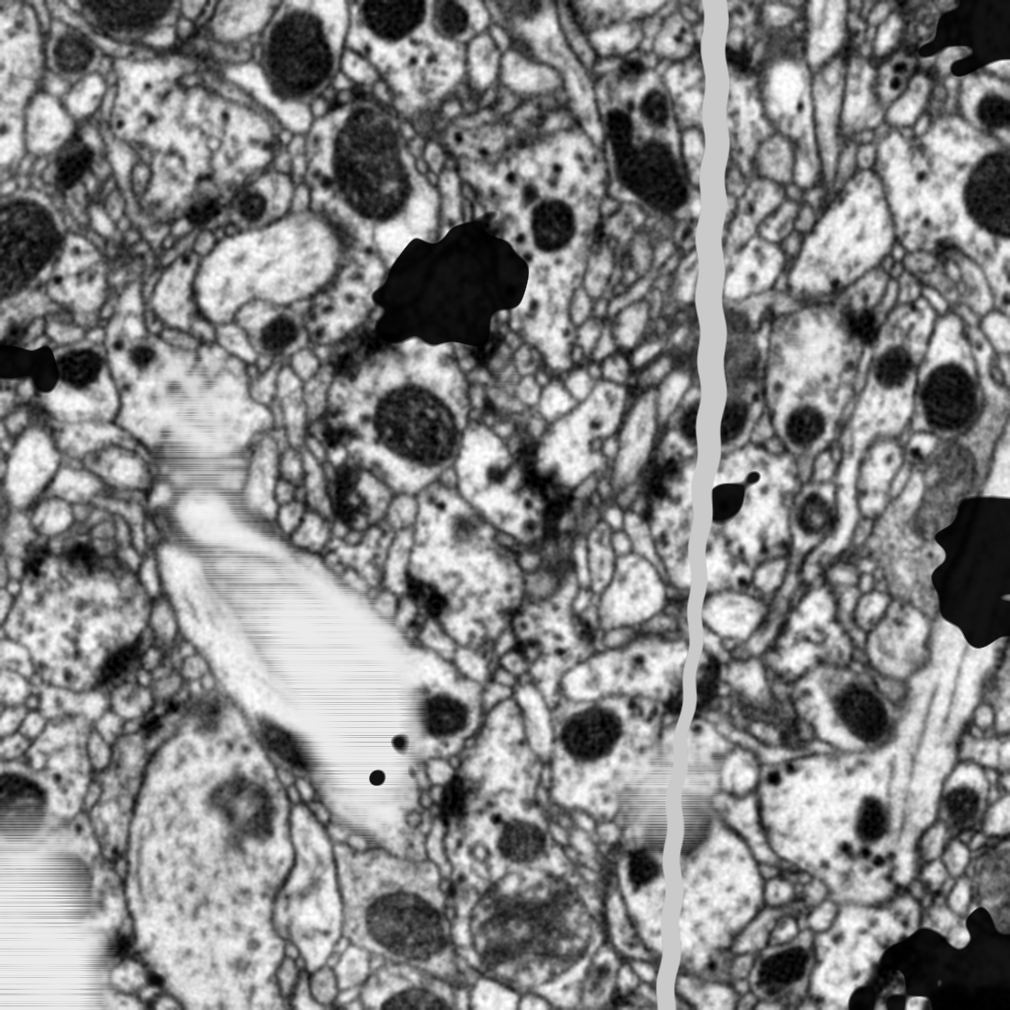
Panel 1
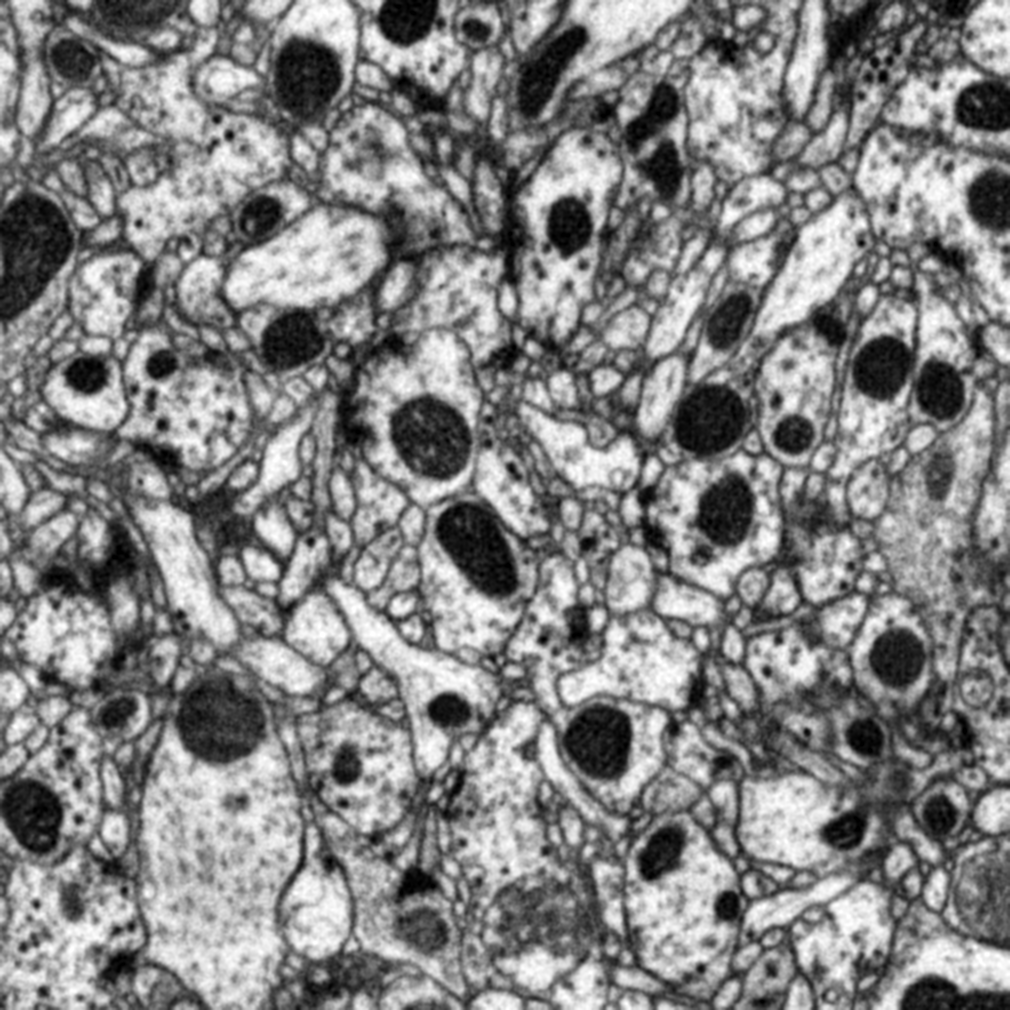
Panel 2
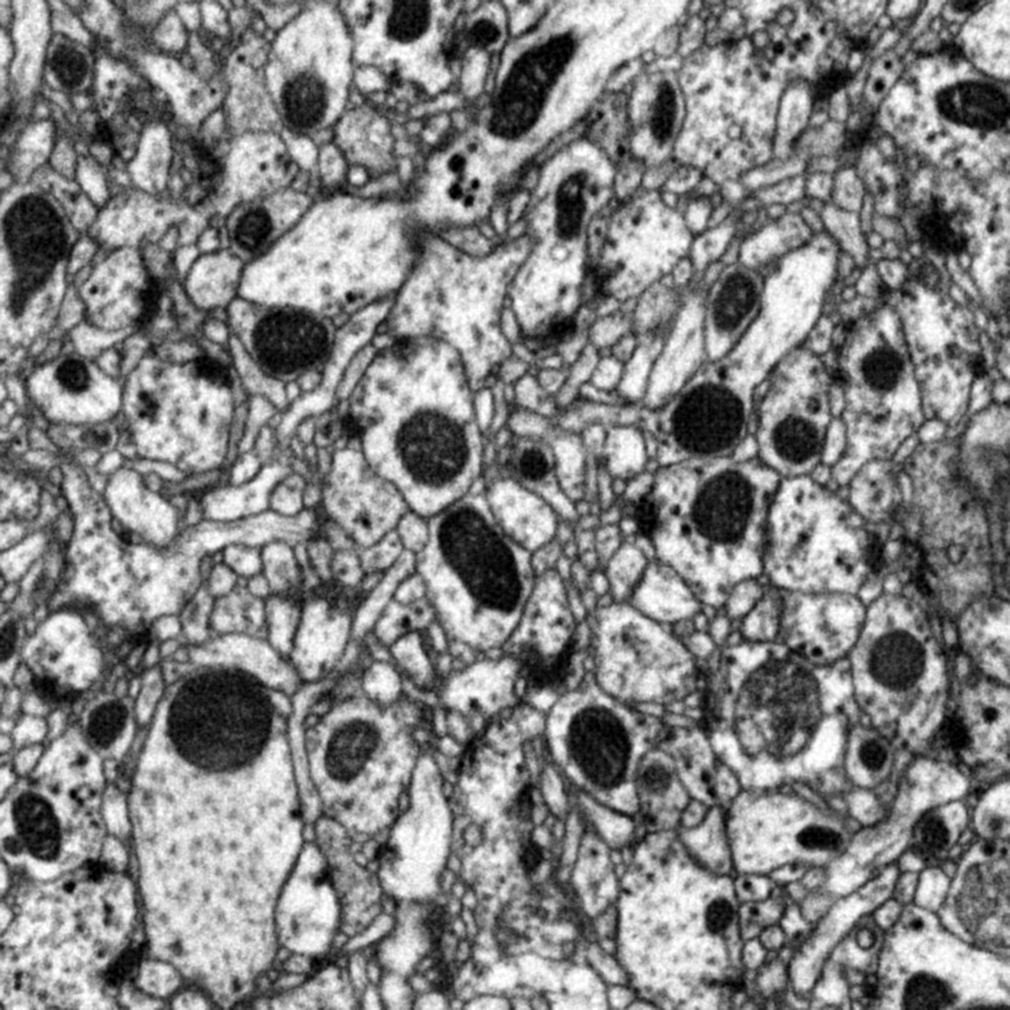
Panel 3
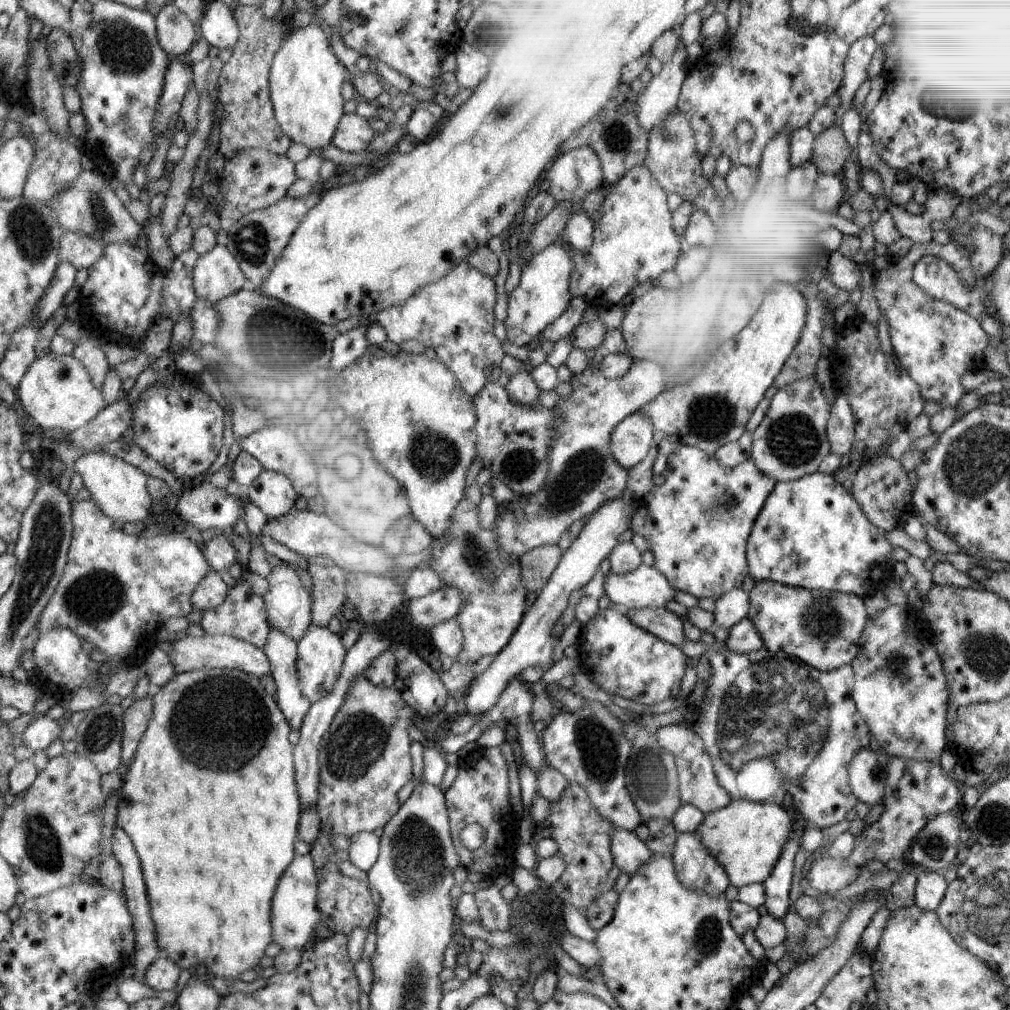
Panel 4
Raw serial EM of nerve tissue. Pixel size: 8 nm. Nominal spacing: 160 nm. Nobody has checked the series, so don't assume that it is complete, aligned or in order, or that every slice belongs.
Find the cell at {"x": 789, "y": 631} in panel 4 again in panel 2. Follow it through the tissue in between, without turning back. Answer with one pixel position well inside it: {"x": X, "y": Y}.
{"x": 835, "y": 625}

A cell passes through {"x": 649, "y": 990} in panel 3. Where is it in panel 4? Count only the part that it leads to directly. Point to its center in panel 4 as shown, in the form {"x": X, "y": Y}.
{"x": 670, "y": 953}

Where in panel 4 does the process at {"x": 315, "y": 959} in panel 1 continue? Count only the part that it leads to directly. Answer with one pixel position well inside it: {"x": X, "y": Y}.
{"x": 296, "y": 912}

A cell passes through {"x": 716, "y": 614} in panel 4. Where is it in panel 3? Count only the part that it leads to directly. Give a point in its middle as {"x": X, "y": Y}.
{"x": 744, "y": 596}

